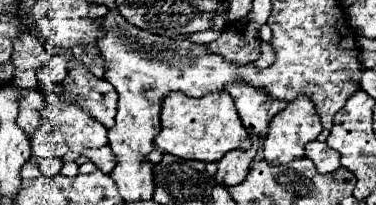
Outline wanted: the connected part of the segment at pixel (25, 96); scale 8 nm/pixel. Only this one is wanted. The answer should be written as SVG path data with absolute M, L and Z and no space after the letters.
M20 90L18 124L24 128L24 132L28 136L32 136L34 128L38 126L40 106L42 106L42 94L40 94L40 90Z

